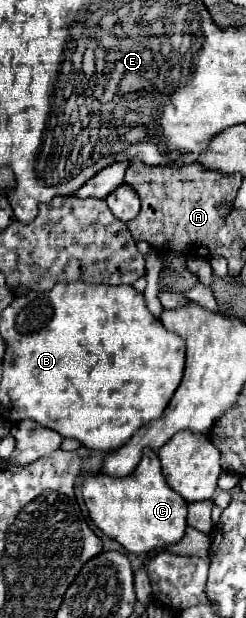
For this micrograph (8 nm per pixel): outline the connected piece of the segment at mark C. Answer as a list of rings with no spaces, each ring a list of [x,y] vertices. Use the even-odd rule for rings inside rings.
[[[147,450],[133,476],[111,478],[111,476],[89,476],[83,482],[83,498],[91,520],[105,536],[117,540],[127,552],[147,554],[163,550],[175,542],[181,542],[187,530],[187,502],[169,488],[161,474],[159,458]]]

